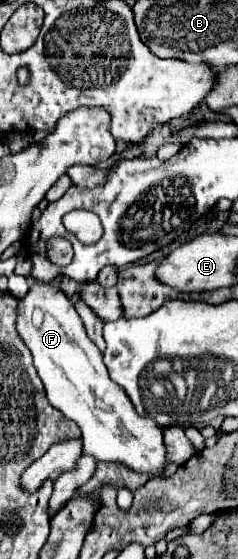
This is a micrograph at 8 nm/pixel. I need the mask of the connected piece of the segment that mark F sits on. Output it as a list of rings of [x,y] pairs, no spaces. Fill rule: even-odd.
[[[32,284],[24,298],[18,300],[16,308],[16,328],[24,344],[30,348],[34,366],[38,370],[38,376],[46,388],[48,400],[54,408],[58,408],[66,418],[74,420],[82,430],[83,455],[96,456],[104,462],[116,462],[132,468],[134,472],[146,474],[148,478],[162,478],[164,468],[168,466],[168,450],[164,448],[164,438],[160,426],[146,416],[140,416],[122,386],[110,380],[108,368],[102,362],[102,352],[92,344],[92,340],[86,334],[84,322],[80,320],[78,312],[74,310],[72,300],[58,288],[50,284]]]

